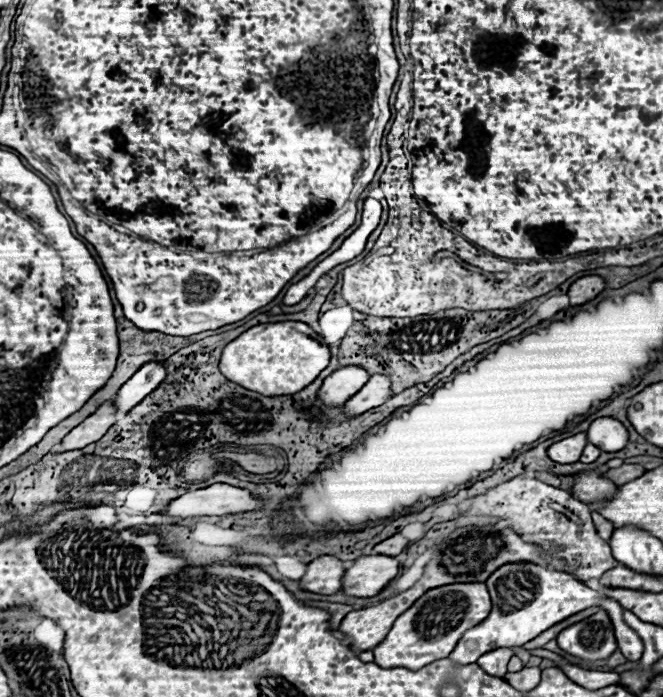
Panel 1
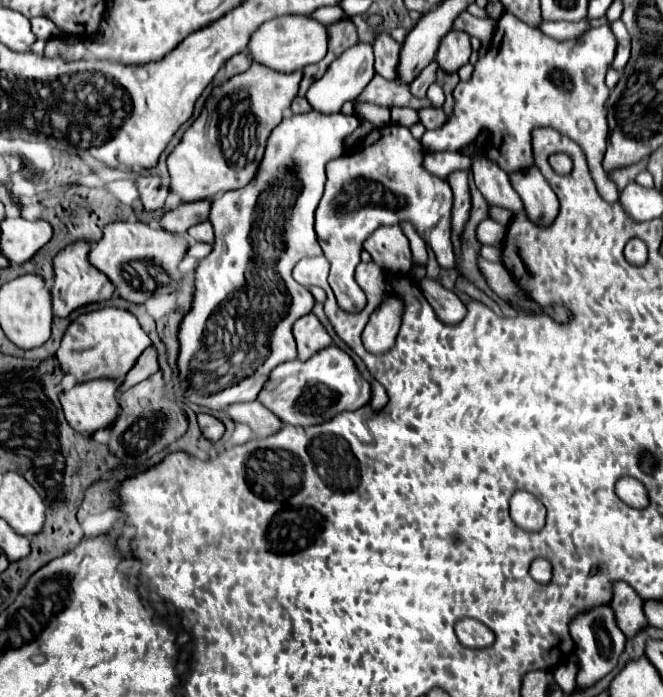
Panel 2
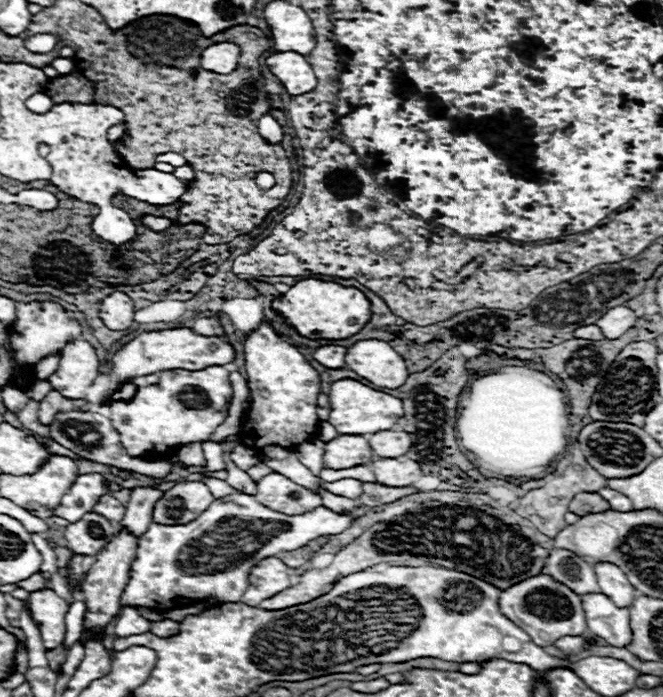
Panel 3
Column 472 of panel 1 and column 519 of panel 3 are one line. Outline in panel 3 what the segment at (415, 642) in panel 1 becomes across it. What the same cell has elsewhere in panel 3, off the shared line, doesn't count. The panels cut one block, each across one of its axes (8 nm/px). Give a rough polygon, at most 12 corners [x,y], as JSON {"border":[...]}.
{"border":[[538,574],[500,594],[536,642],[588,630],[582,600]]}

